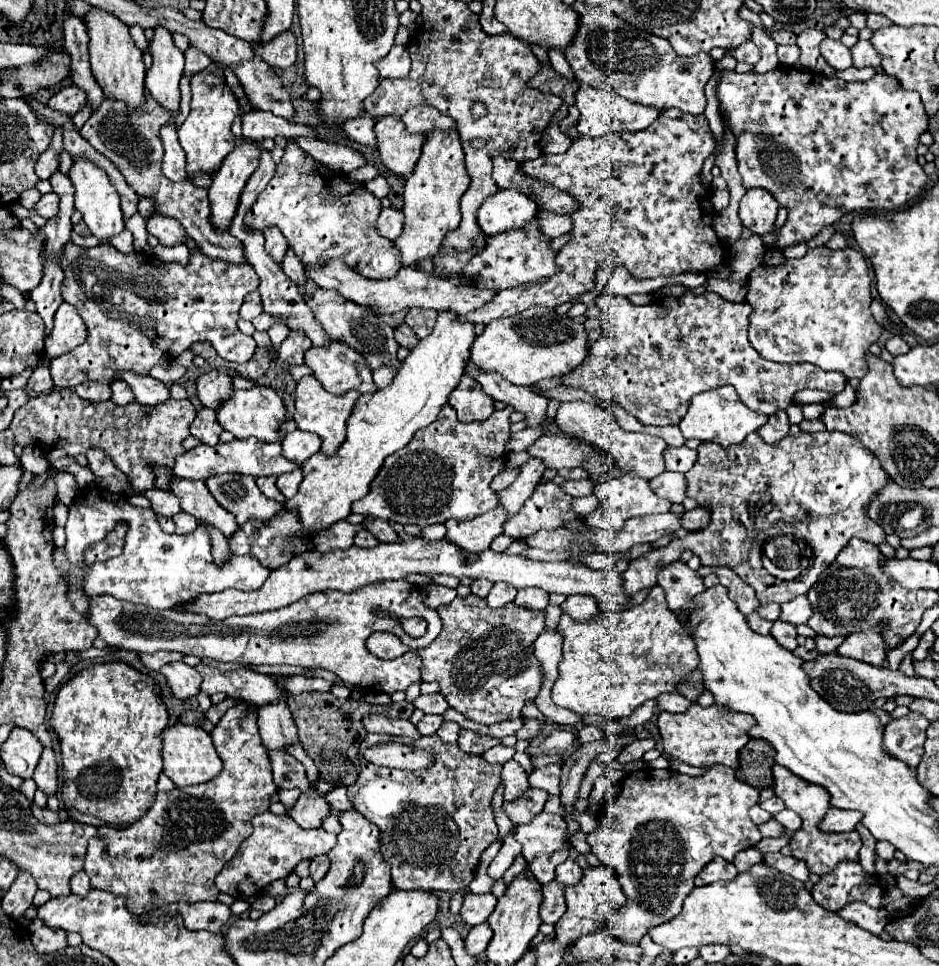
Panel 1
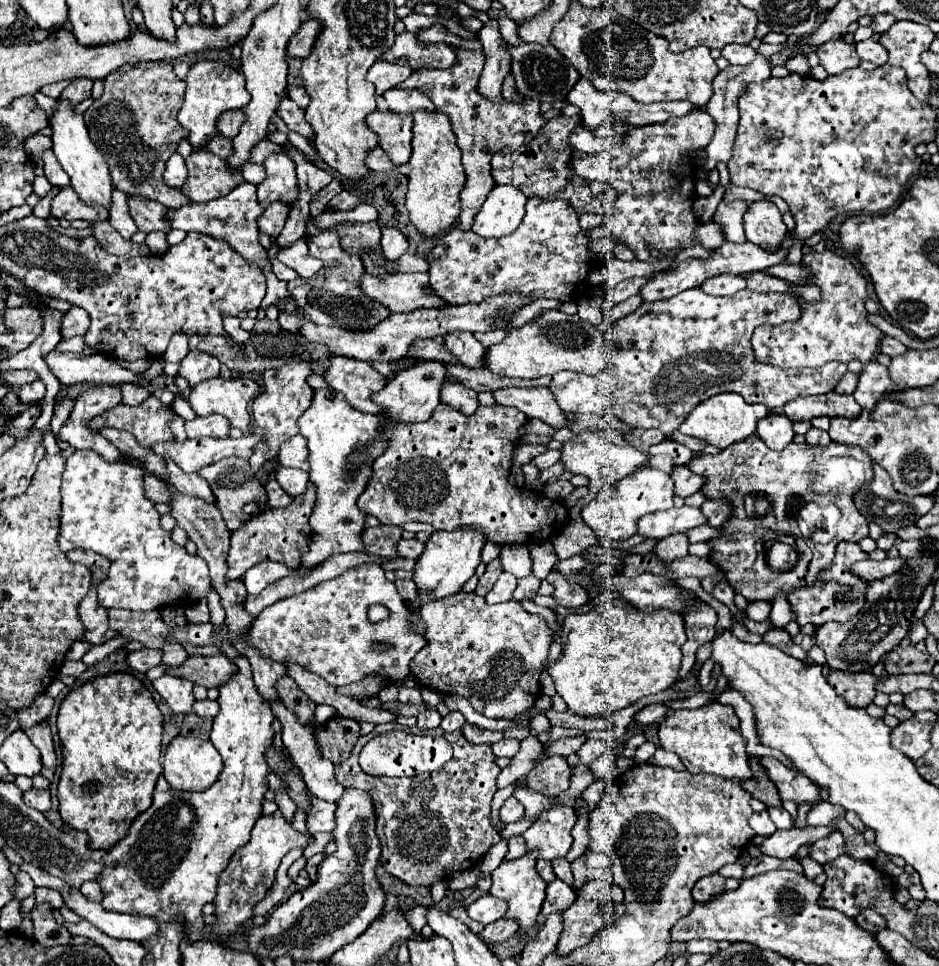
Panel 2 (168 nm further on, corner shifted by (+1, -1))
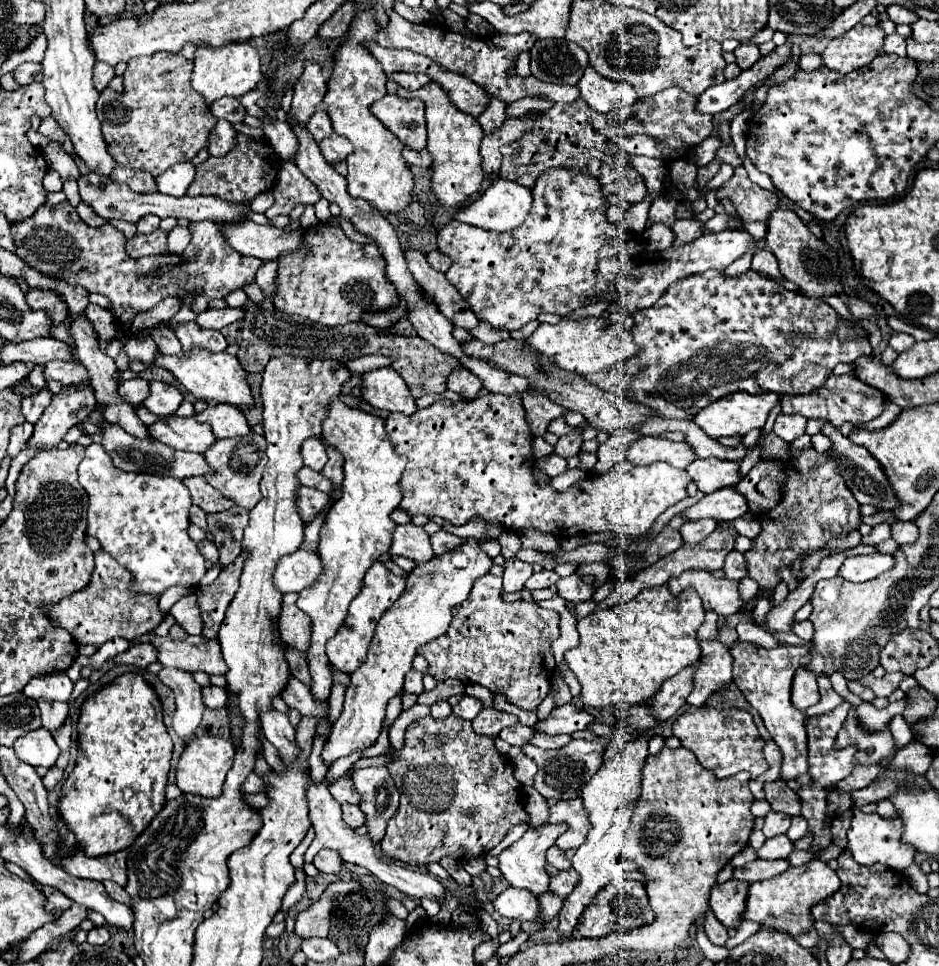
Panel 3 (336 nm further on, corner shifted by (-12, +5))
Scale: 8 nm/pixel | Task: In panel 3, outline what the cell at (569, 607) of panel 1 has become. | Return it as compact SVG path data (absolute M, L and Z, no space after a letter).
M578 574L560 578L556 582L556 586L558 586L558 594L564 600L568 600L568 602L584 602L584 600L590 600L594 596L594 590L596 590L592 584L586 584L582 580L582 576L578 576Z

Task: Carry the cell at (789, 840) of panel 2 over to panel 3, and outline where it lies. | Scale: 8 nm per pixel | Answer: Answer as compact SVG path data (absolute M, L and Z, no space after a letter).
M778 834L766 840L766 844L758 850L758 858L764 858L764 860L788 858L792 850L794 850L794 842L786 834Z

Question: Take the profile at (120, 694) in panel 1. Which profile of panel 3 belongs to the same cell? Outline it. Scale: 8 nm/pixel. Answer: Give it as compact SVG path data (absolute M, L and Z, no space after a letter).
M126 672L106 684L104 690L90 694L82 702L78 716L78 744L80 754L76 766L62 786L62 798L58 804L60 814L88 856L104 856L124 850L142 830L146 830L166 802L172 740L164 726L162 704L154 688L140 674Z

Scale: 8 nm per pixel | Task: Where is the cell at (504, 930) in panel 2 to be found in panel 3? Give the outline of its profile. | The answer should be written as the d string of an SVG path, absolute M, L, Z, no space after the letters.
M552 892L542 894L542 896L538 898L538 922L548 924L550 918L554 918L554 916L560 912L562 902L564 902L564 900L558 898L558 896L552 894Z

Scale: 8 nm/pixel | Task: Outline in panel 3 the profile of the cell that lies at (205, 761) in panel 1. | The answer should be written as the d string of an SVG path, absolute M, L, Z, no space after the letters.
M202 736L194 738L186 744L178 768L176 768L176 784L186 794L200 794L200 796L218 796L222 794L222 784L226 780L228 770L232 768L234 760L234 744L230 740L218 736Z

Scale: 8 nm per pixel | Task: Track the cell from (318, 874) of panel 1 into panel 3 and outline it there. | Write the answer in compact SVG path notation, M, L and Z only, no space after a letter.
M320 850L314 858L314 866L324 874L338 874L342 870L342 858L336 850Z

